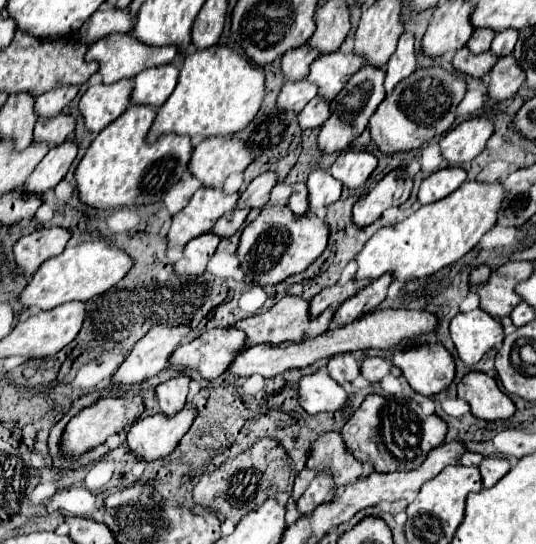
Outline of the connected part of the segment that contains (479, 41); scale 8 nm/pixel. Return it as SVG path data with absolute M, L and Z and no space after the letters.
M476 29L474 35L468 41L468 47L474 53L484 53L484 51L490 49L492 39L494 39L494 31L490 31L490 29Z

